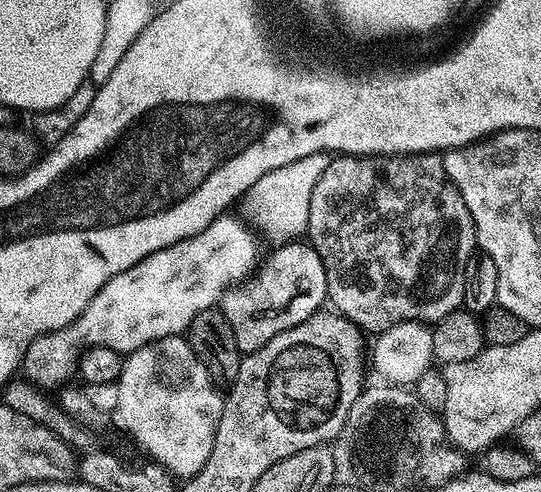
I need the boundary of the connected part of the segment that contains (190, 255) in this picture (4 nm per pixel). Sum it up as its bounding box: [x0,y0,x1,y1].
[22,215,257,390]

